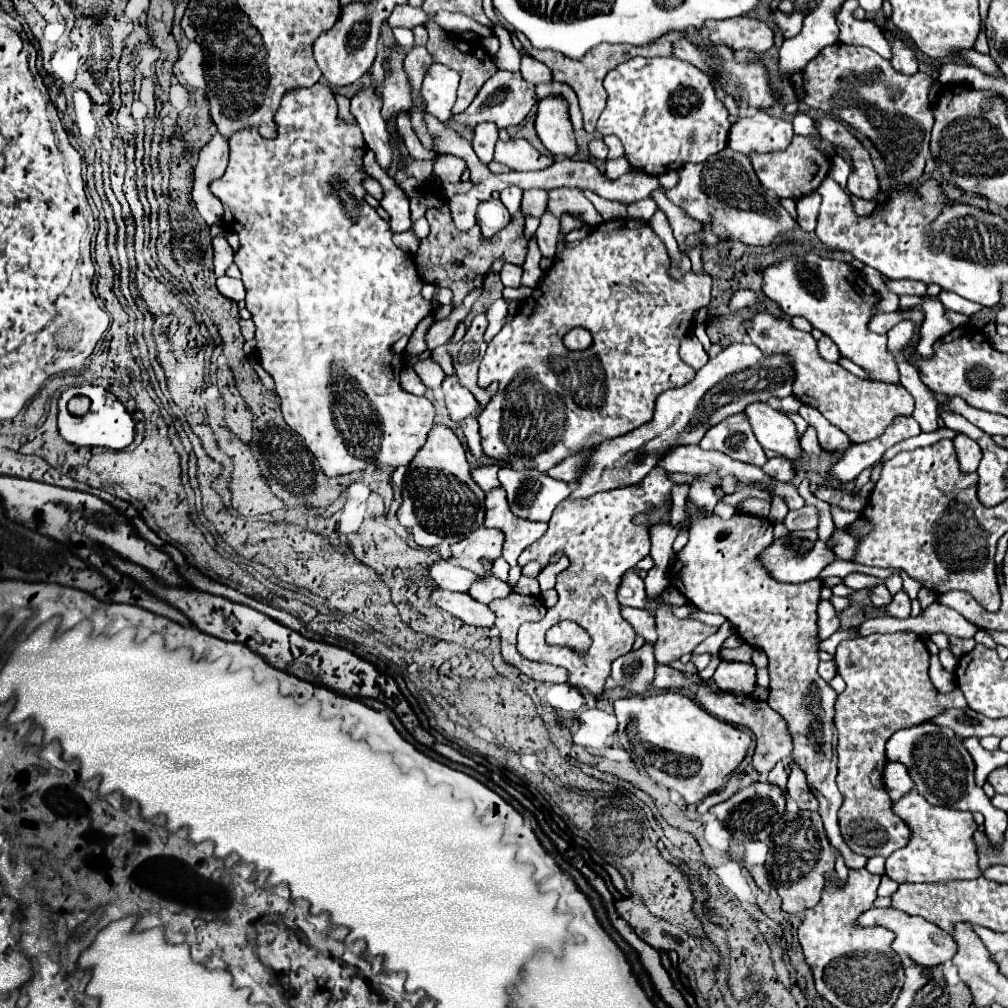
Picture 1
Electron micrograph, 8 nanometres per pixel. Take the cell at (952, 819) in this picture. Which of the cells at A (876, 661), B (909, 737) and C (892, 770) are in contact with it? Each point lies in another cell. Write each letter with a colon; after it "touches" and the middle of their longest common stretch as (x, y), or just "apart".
A: touches (904, 824)
B: touches (940, 806)
C: touches (902, 795)

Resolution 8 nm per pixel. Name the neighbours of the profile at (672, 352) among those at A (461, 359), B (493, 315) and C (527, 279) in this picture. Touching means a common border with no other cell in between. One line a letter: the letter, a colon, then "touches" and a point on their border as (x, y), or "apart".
A: touches (490, 383)
B: touches (496, 334)
C: touches (540, 279)

